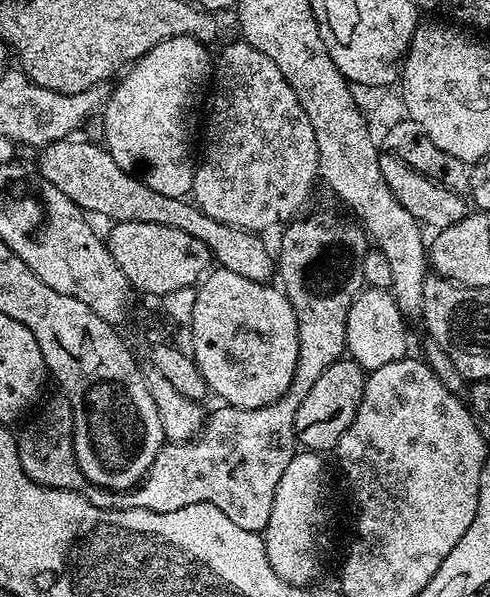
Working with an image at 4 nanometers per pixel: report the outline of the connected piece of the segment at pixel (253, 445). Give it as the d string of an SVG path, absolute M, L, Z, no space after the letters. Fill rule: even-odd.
M310 215L307 219L298 217L285 228L282 240L276 247L276 279L280 290L292 305L298 330L298 364L292 381L276 401L259 407L219 406L219 411L209 412L198 438L188 443L167 442L156 453L156 461L148 469L141 483L132 491L121 496L121 509L148 509L152 513L176 513L188 505L216 505L228 521L240 525L240 529L265 532L268 517L272 517L272 501L276 497L276 485L280 476L288 469L288 461L296 454L294 426L296 409L300 401L308 397L312 385L320 378L320 373L328 369L338 359L347 354L346 322L348 309L354 304L359 291L363 290L362 266L364 253L368 249L368 236L353 218L337 219L334 215Z

